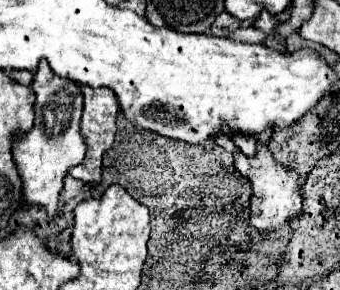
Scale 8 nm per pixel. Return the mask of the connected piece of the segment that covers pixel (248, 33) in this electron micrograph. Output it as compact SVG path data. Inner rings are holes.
M249 26L249 28L243 28L243 30L235 30L235 32L231 32L229 34L229 38L231 40L241 40L241 42L247 42L247 44L255 44L255 42L261 42L263 40L263 32L261 30L257 30L257 28L253 28L253 26Z

